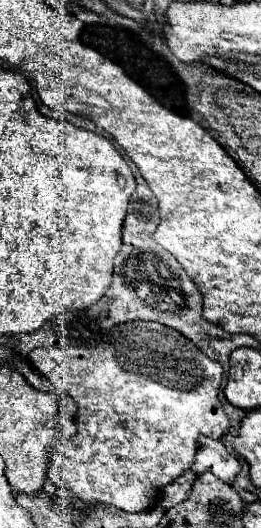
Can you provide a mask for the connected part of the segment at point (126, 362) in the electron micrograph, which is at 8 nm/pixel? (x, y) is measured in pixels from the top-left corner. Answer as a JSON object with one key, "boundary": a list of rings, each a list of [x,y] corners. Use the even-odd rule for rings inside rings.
{"boundary":[[[128,322],[114,326],[106,334],[108,342],[102,346],[50,346],[34,348],[28,354],[30,364],[78,404],[78,432],[52,452],[48,478],[52,478],[56,486],[68,488],[90,506],[108,504],[124,512],[144,512],[154,508],[164,486],[180,478],[186,470],[192,470],[200,436],[220,440],[230,430],[230,420],[218,400],[222,366],[200,352],[194,342],[180,332],[162,324]]]}

